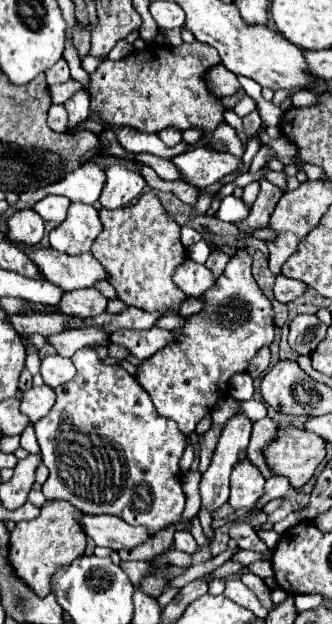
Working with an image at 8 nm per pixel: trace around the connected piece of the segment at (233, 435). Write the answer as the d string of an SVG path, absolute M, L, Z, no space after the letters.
M242 412L234 414L224 424L222 434L218 438L216 452L212 456L212 464L200 482L200 486L202 486L200 494L202 494L204 508L216 510L228 500L230 472L238 460L240 450L248 448L250 430L252 430L252 420L246 418Z

